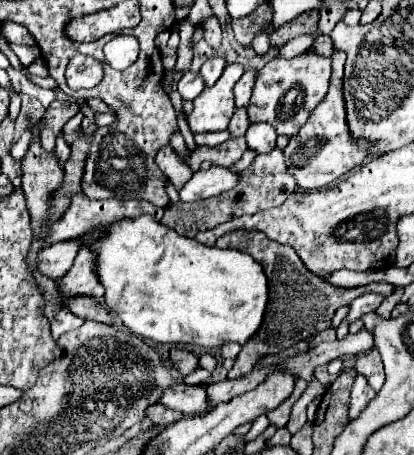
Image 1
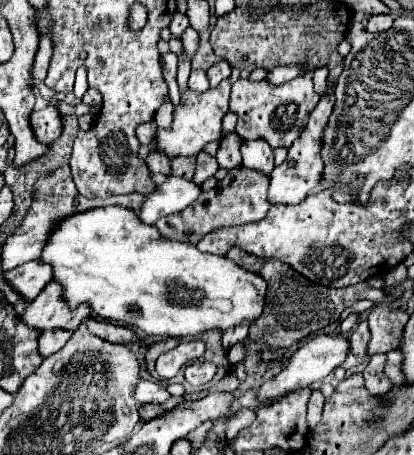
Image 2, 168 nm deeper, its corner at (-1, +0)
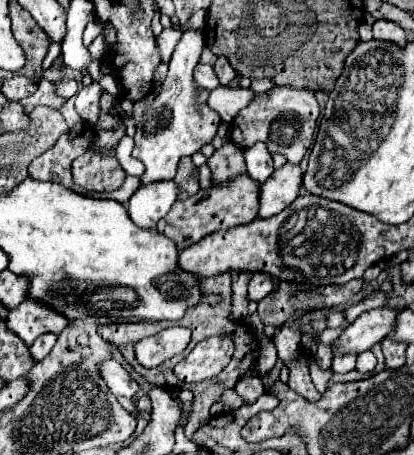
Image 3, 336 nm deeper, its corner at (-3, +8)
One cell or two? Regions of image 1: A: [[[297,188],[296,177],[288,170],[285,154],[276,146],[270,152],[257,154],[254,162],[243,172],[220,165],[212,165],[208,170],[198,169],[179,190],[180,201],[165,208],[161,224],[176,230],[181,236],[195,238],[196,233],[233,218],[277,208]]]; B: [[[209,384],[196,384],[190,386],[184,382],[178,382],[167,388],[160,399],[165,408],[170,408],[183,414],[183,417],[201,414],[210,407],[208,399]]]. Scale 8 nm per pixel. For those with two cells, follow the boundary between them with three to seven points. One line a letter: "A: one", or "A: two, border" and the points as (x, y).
A: two, border (243, 172), (242, 178), (234, 187), (217, 195), (195, 201), (180, 201)
B: one

